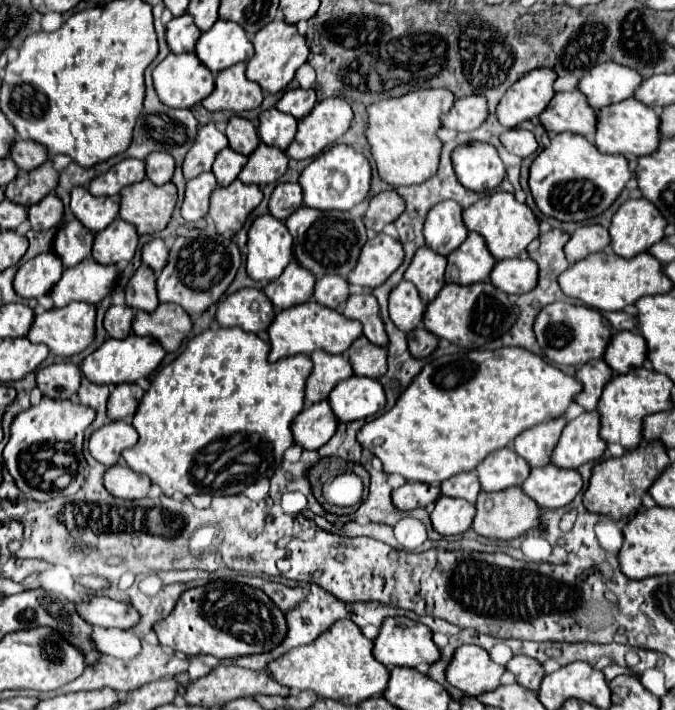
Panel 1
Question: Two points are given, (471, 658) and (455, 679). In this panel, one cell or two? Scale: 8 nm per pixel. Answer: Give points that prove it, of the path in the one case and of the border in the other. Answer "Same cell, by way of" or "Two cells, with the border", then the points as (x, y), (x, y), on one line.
Same cell, by way of (468, 669)

